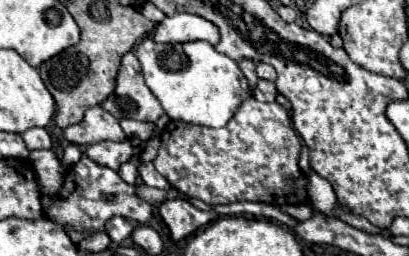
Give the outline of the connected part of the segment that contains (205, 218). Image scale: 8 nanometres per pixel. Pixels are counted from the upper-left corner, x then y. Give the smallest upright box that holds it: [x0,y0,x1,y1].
[159,200,217,240]

